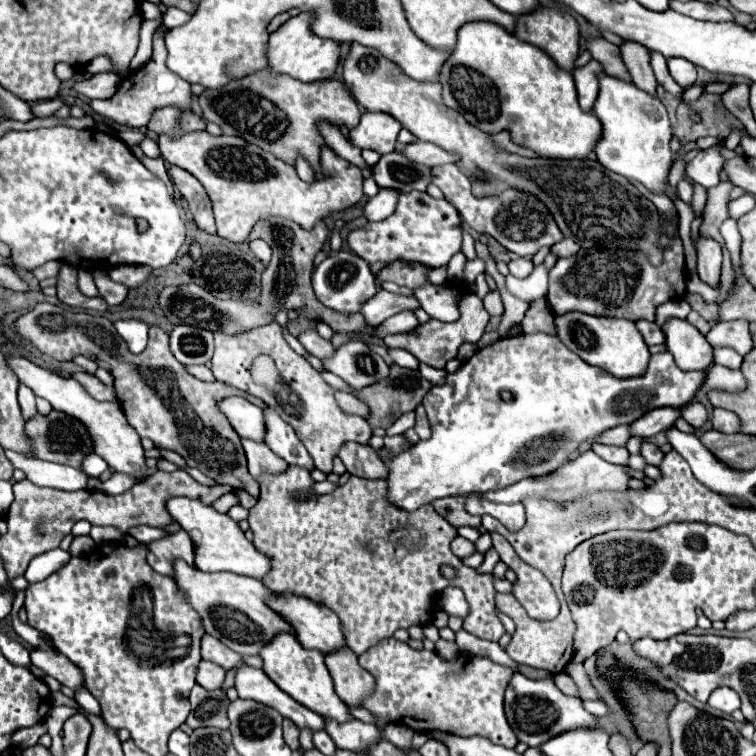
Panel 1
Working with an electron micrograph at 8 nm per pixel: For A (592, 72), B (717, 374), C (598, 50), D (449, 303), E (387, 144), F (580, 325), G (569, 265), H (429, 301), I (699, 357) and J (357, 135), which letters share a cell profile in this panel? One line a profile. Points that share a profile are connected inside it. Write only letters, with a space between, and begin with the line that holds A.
A
B
C
D H
E J
F
G
I

